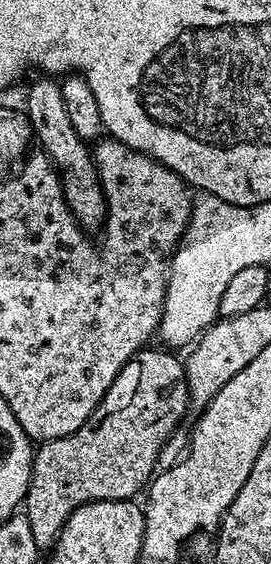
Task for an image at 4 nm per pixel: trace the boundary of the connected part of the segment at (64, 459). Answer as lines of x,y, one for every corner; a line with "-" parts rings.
150,349
139,350
128,364
124,364
124,368
120,368
116,380
112,380
112,388
104,392
92,416
88,416
88,420
76,428
76,432
41,443
35,449
24,513
39,548
49,547
57,539
62,526
76,508
86,502
133,499
134,493
137,490
145,491
153,479
162,449
171,434
183,425
182,417
186,410
191,409
191,404
183,359
166,350

